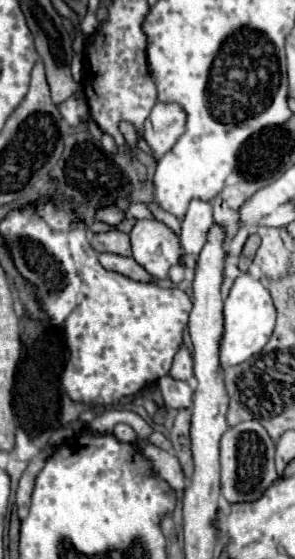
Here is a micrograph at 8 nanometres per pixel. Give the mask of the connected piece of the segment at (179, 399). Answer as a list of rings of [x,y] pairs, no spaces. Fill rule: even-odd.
[[[169,375],[157,381],[163,401],[171,409],[189,409],[193,405],[193,389],[185,381],[175,381]]]

